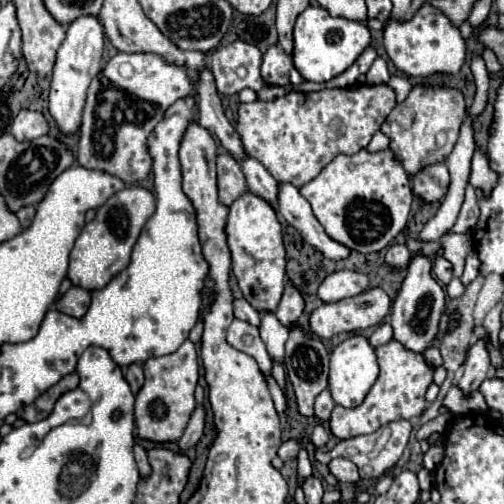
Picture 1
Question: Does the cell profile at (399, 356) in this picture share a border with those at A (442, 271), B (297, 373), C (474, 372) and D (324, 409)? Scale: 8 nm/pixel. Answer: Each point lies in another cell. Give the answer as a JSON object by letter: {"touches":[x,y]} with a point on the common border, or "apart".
{"A":"apart","B":"apart","C":"apart","D":{"touches":[331,412]}}

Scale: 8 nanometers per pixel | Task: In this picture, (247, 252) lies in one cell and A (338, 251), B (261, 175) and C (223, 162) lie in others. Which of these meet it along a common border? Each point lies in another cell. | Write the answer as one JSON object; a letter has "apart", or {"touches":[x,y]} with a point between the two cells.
{"A":{"touches":[276,212]},"B":{"touches":[261,197]},"C":{"touches":[238,197]}}

